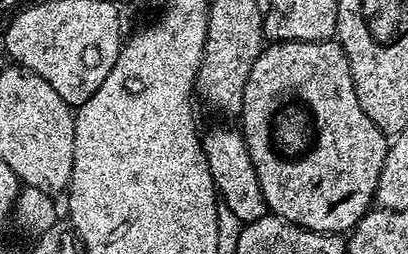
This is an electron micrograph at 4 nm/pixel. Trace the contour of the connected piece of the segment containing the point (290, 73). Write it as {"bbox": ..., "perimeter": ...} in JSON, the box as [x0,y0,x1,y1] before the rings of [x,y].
{"bbox":[240,39,388,234],"perimeter":[[[333,39],[328,40],[283,40],[271,43],[263,47],[262,53],[256,58],[252,70],[248,74],[248,82],[244,86],[244,98],[240,113],[240,131],[246,140],[246,149],[250,155],[252,166],[256,170],[256,178],[260,182],[260,190],[264,190],[266,207],[273,215],[281,220],[288,221],[301,228],[307,228],[313,232],[328,232],[331,234],[346,234],[353,229],[361,216],[371,211],[375,203],[374,191],[376,182],[380,178],[380,170],[384,166],[384,158],[388,147],[387,133],[381,132],[360,110],[360,102],[356,98],[356,90],[352,86],[352,74],[348,66],[348,58],[344,54],[341,44]]]}

